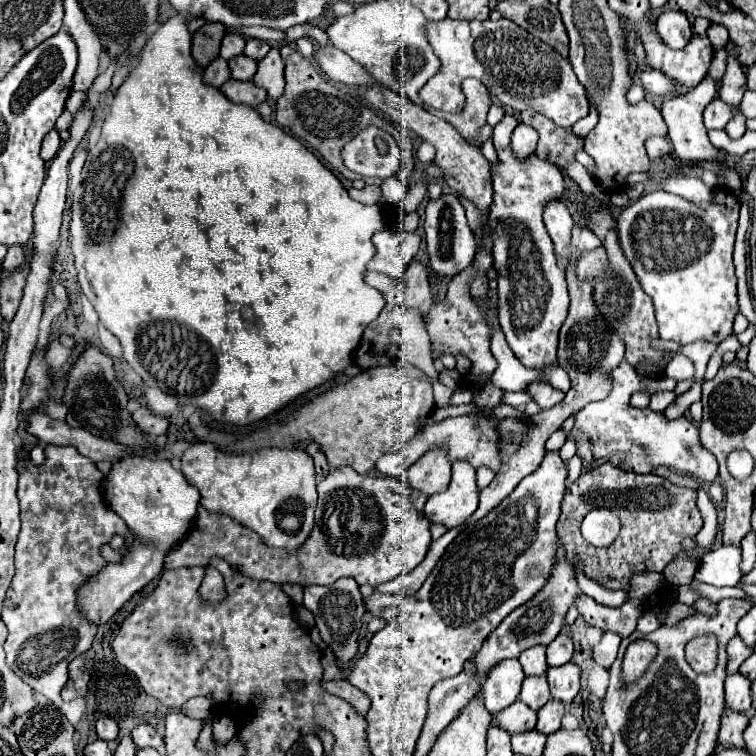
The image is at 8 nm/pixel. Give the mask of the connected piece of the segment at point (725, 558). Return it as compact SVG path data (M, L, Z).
M720 546L702 558L702 566L696 570L694 580L706 582L715 587L736 586L742 578L742 548L740 546Z

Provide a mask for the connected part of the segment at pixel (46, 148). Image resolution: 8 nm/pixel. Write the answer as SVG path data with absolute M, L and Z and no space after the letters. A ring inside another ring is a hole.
M52 130L50 134L44 136L44 142L42 142L42 156L44 156L44 160L50 162L56 156L58 148L60 148L60 136L58 136L56 130Z

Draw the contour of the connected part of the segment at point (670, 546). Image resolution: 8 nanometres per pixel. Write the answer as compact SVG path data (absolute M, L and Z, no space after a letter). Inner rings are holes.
M604 464L600 468L584 472L568 488L562 500L562 514L556 528L568 560L574 562L578 558L588 578L598 580L604 588L620 588L628 592L630 580L634 576L634 566L644 564L652 572L664 572L664 568L682 552L682 542L686 538L696 538L702 528L702 516L696 508L694 490L674 486L672 482L658 478L656 474L628 474L620 468ZM608 506L612 506L610 510L618 514L622 530L614 544L596 548L582 538L580 524L590 510Z

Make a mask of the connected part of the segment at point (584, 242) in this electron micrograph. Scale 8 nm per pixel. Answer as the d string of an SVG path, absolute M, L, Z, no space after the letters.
M574 226L574 228L572 228L572 244L574 244L578 250L592 250L592 248L602 246L600 240L596 238L596 234L592 234L592 230L582 228L582 226Z

